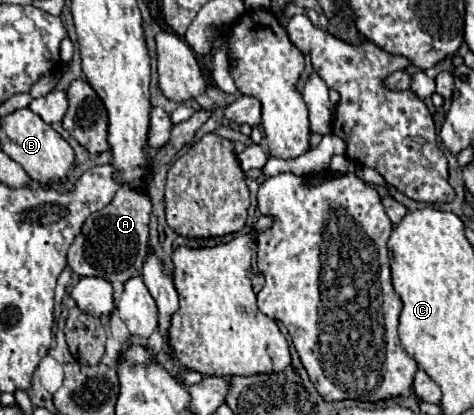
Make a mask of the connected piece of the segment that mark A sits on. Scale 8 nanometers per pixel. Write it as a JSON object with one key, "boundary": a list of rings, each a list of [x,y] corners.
{"boundary":[[[122,184],[114,200],[92,214],[82,232],[74,238],[68,250],[68,264],[76,276],[98,276],[108,282],[126,282],[130,276],[138,274],[142,260],[148,250],[148,220],[150,220],[150,198],[148,192],[134,190]]]}

